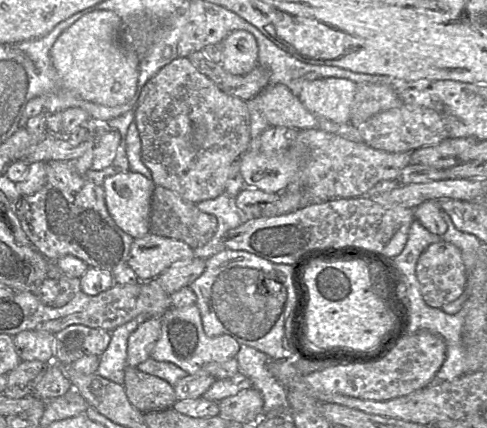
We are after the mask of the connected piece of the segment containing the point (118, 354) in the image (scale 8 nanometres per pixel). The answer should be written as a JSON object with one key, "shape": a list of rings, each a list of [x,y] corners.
{"shape":[[[139,315],[111,331],[110,343],[100,356],[96,374],[117,384],[124,385],[128,338],[139,324],[147,318],[149,317],[140,317]]]}

